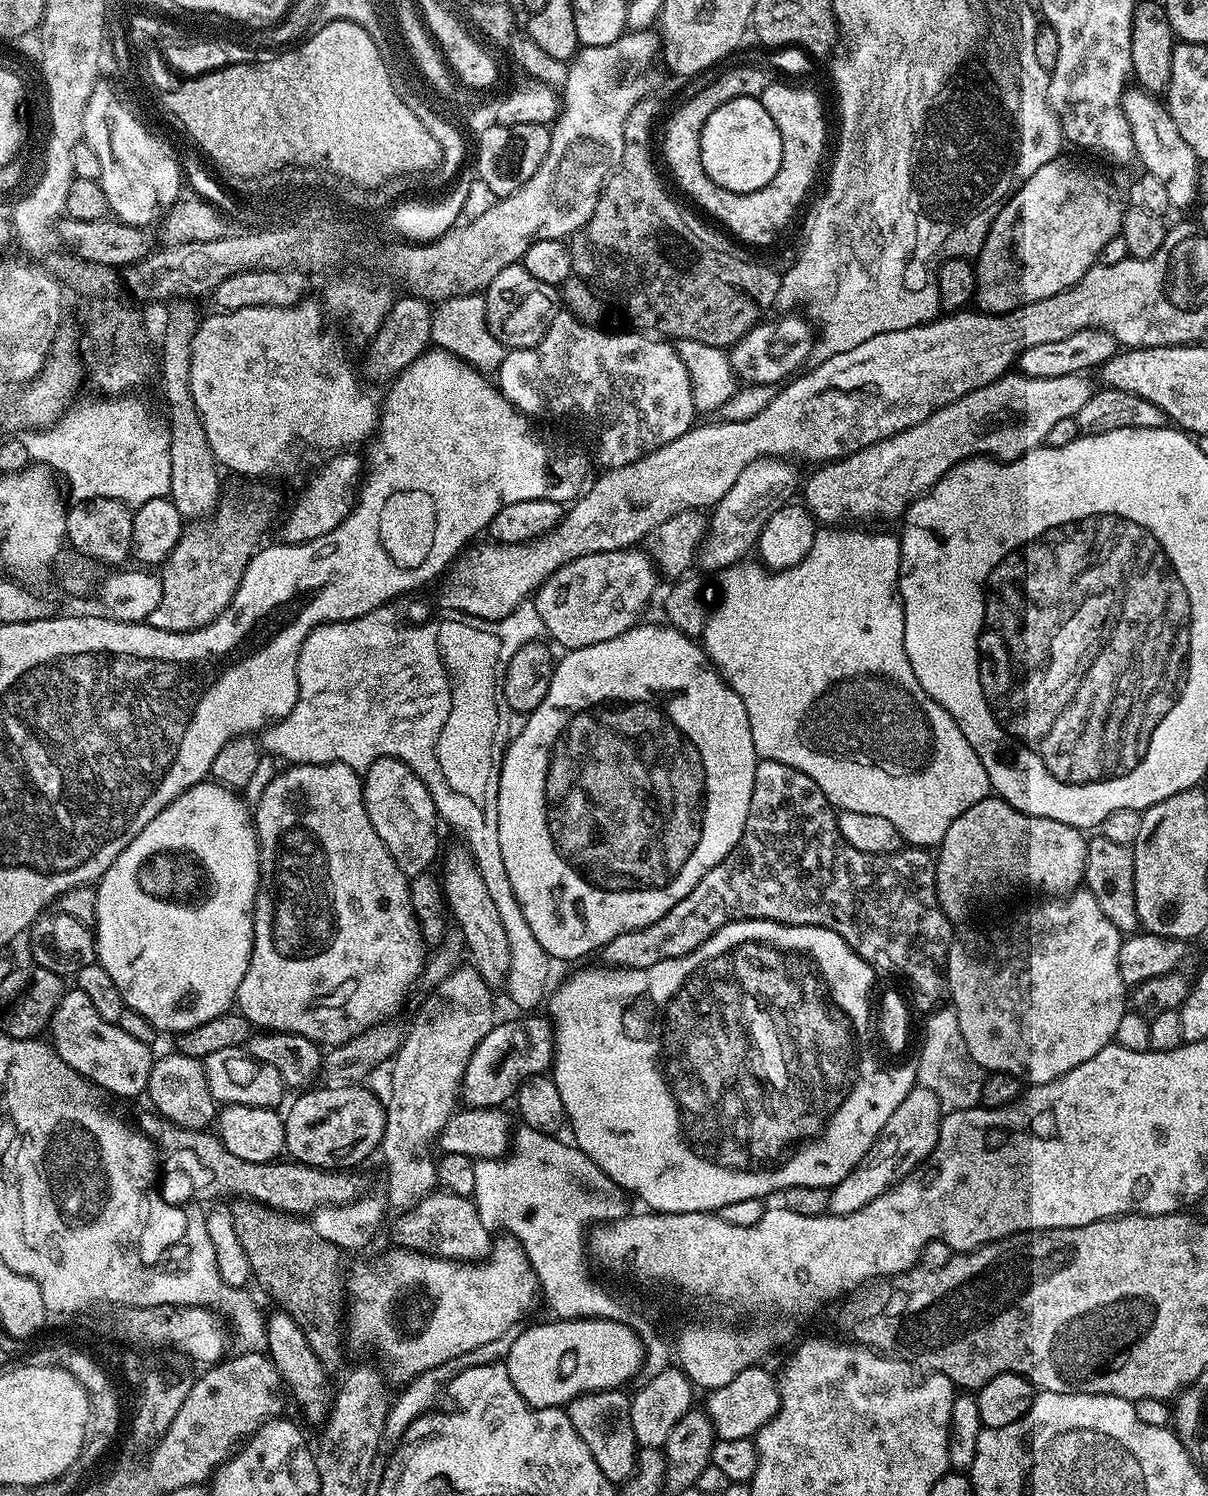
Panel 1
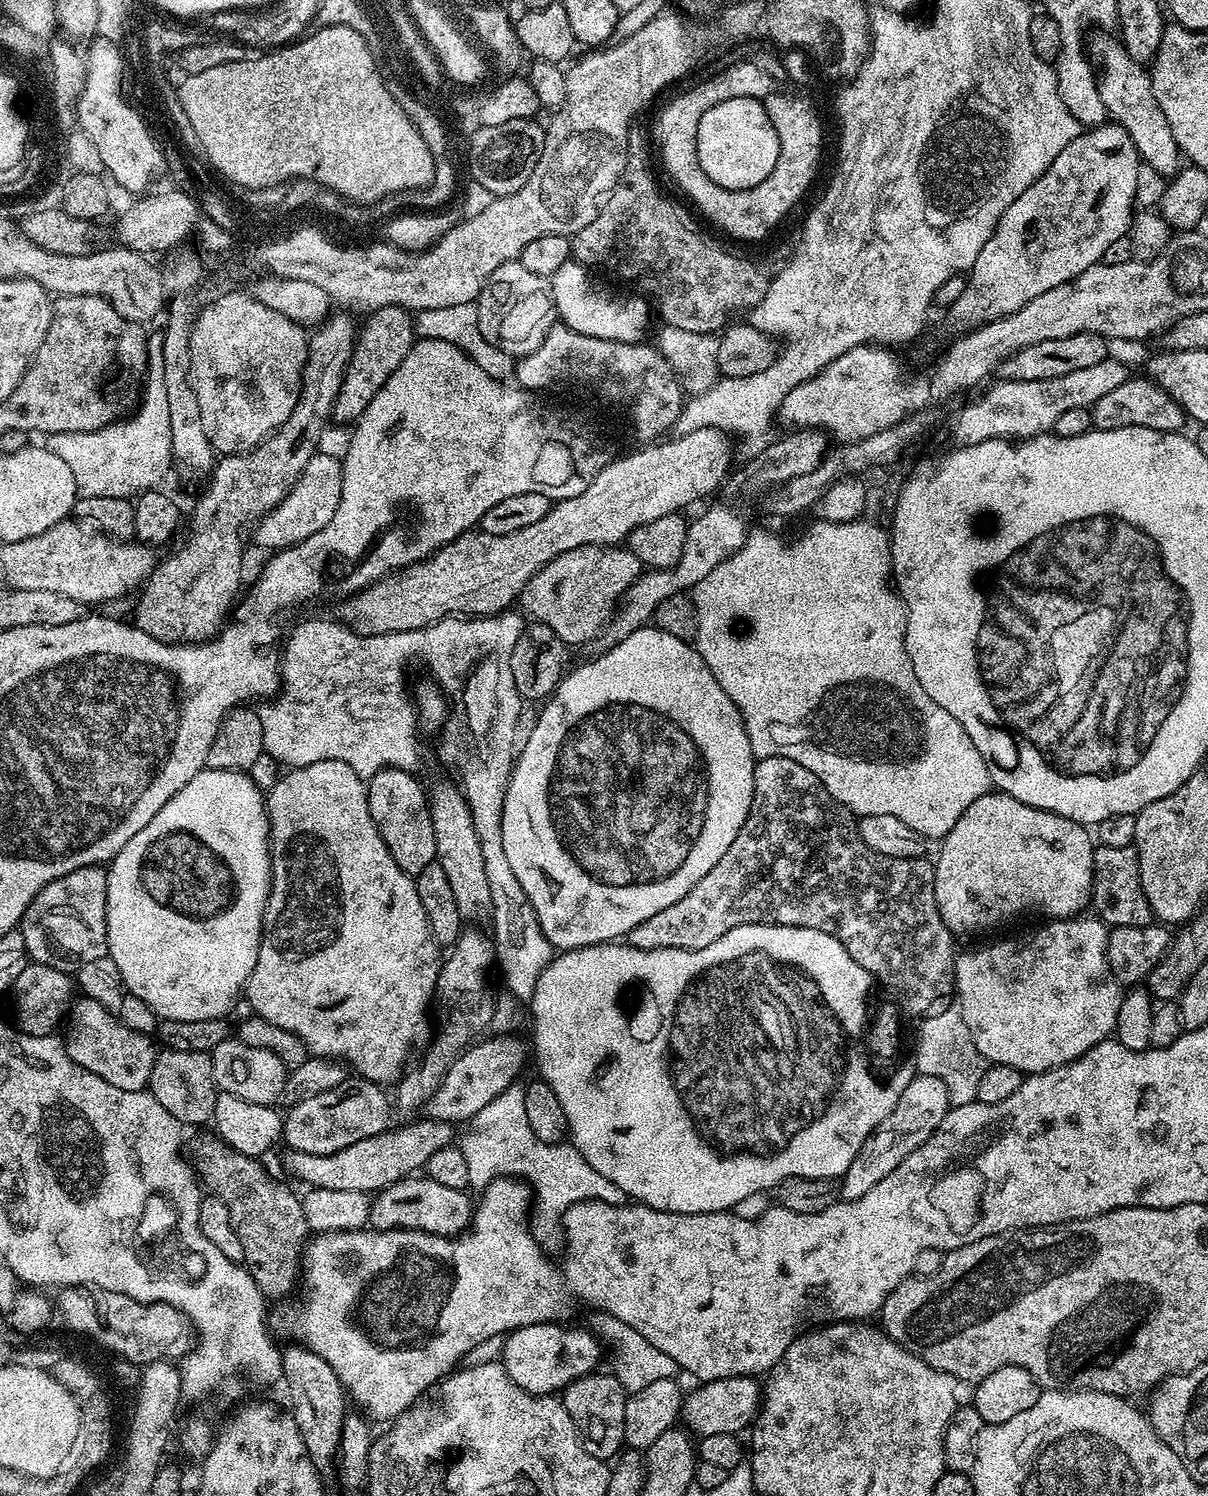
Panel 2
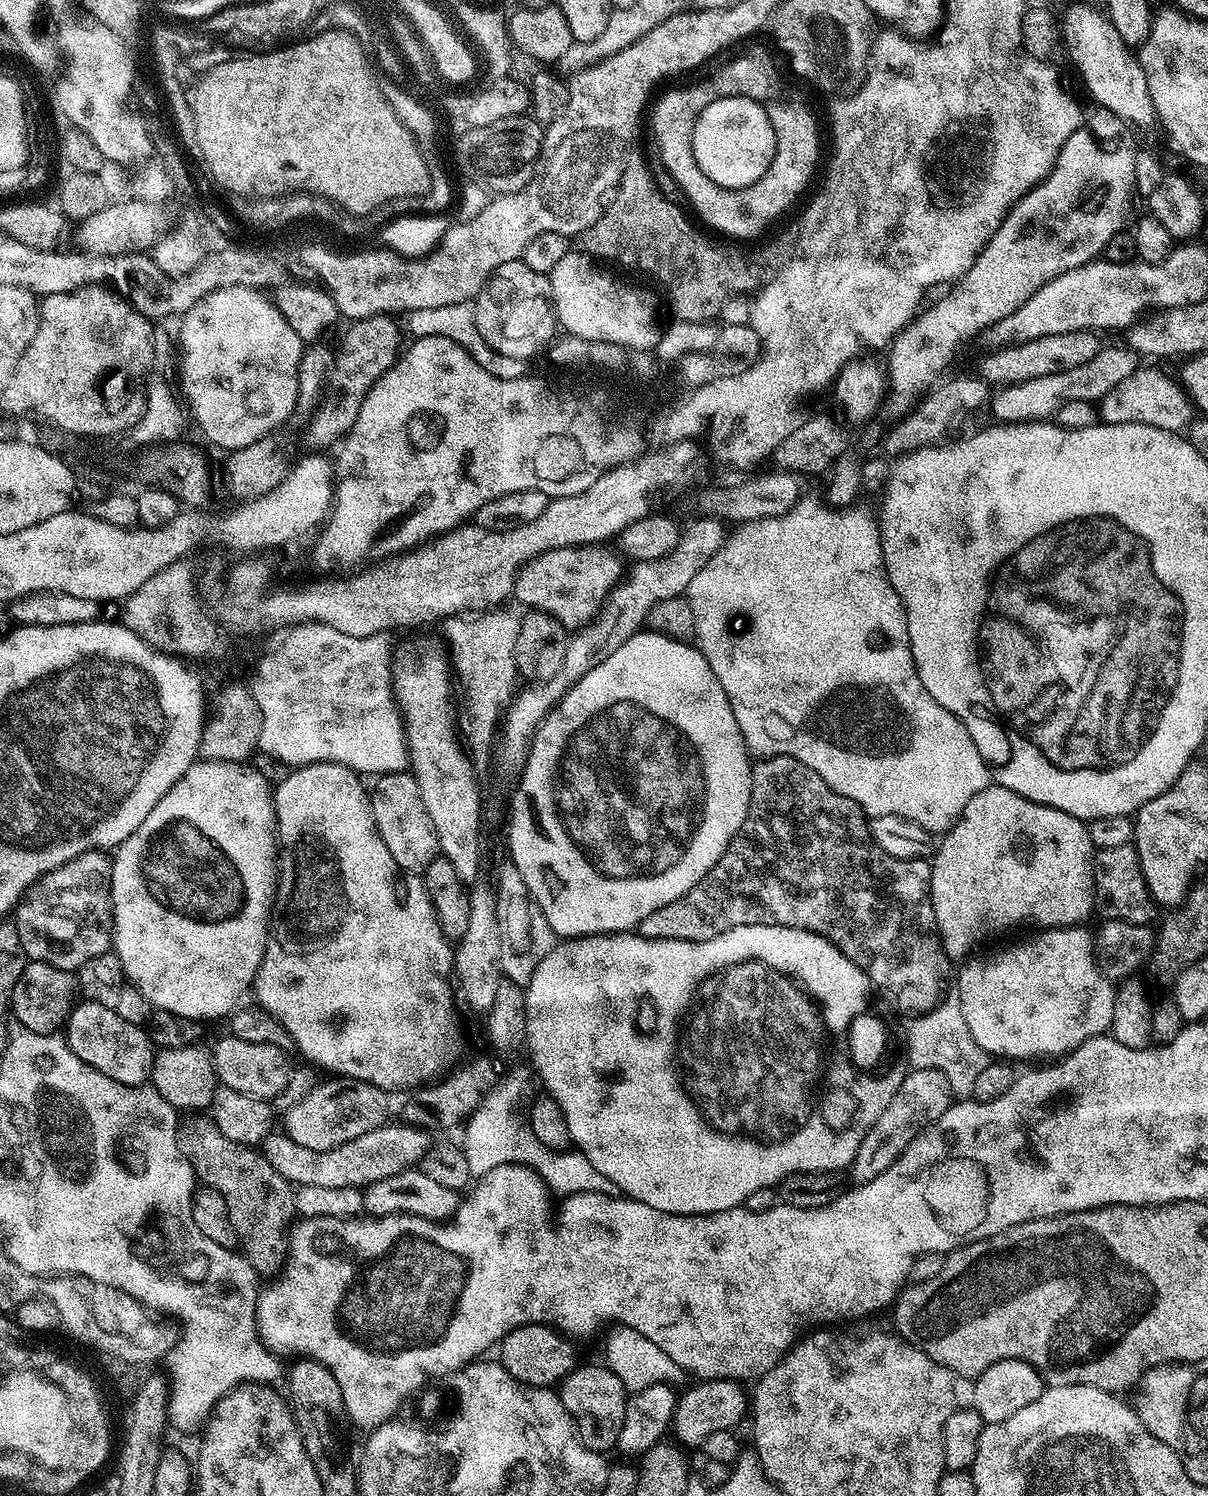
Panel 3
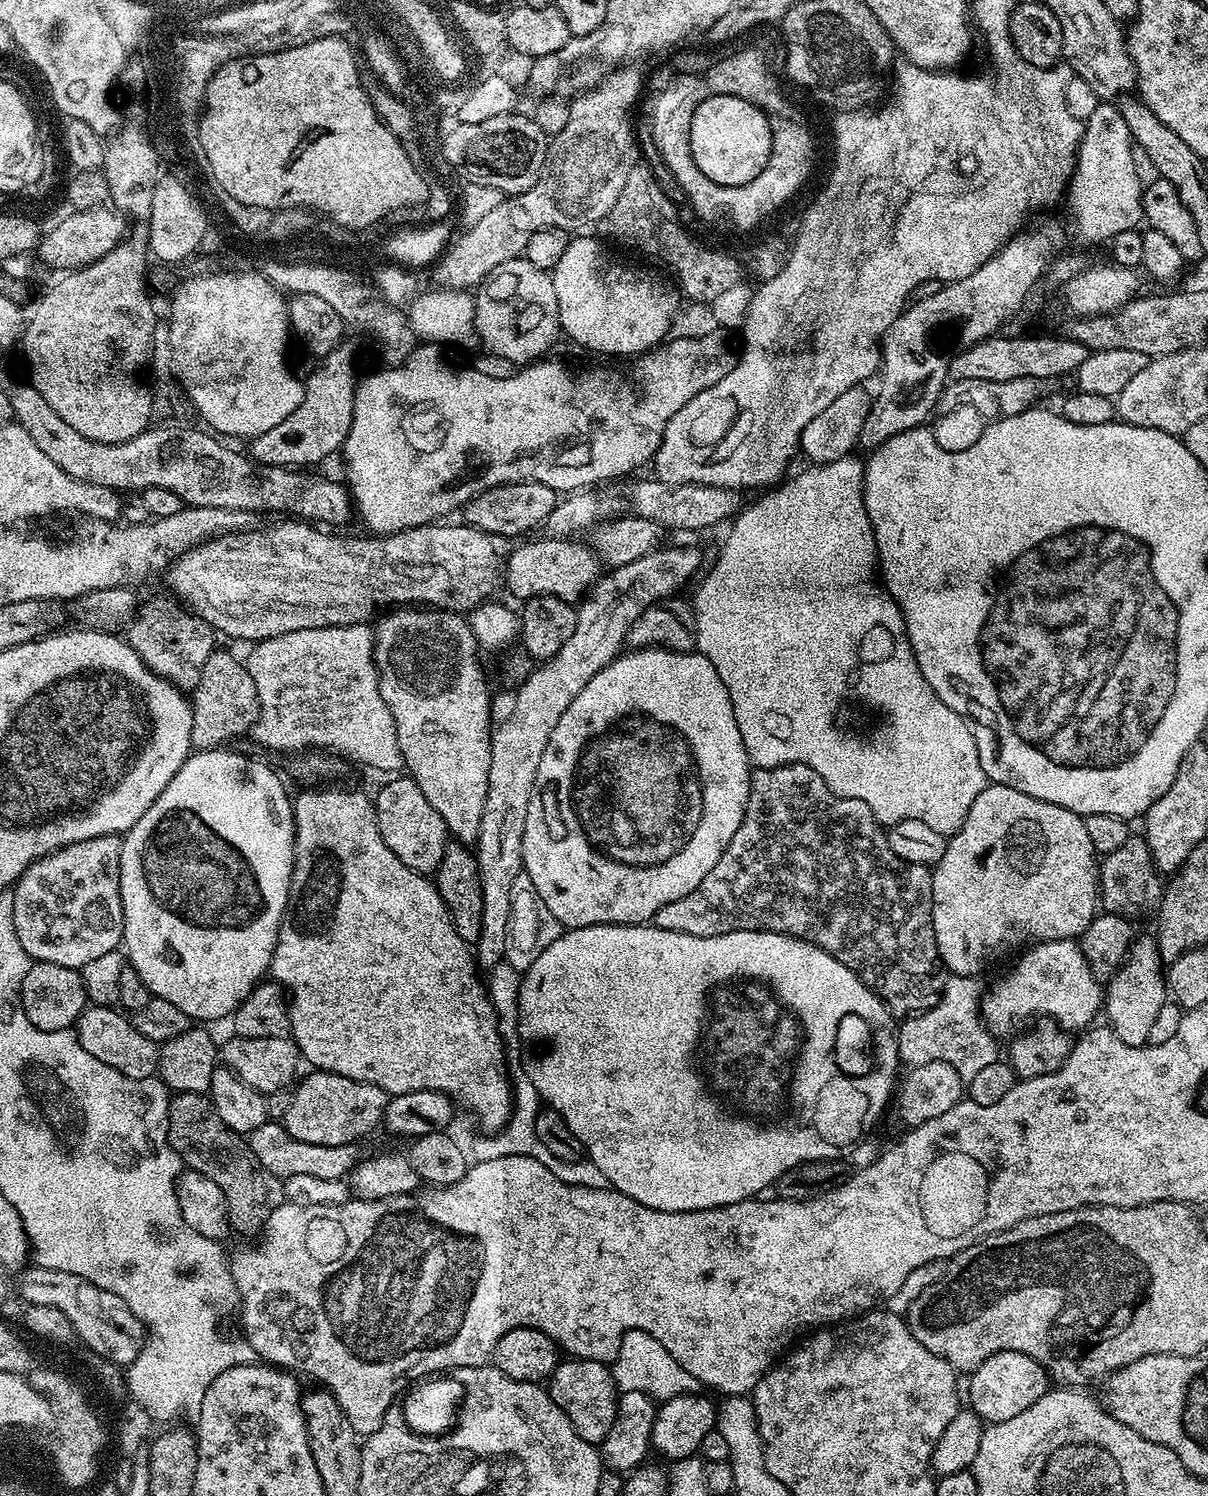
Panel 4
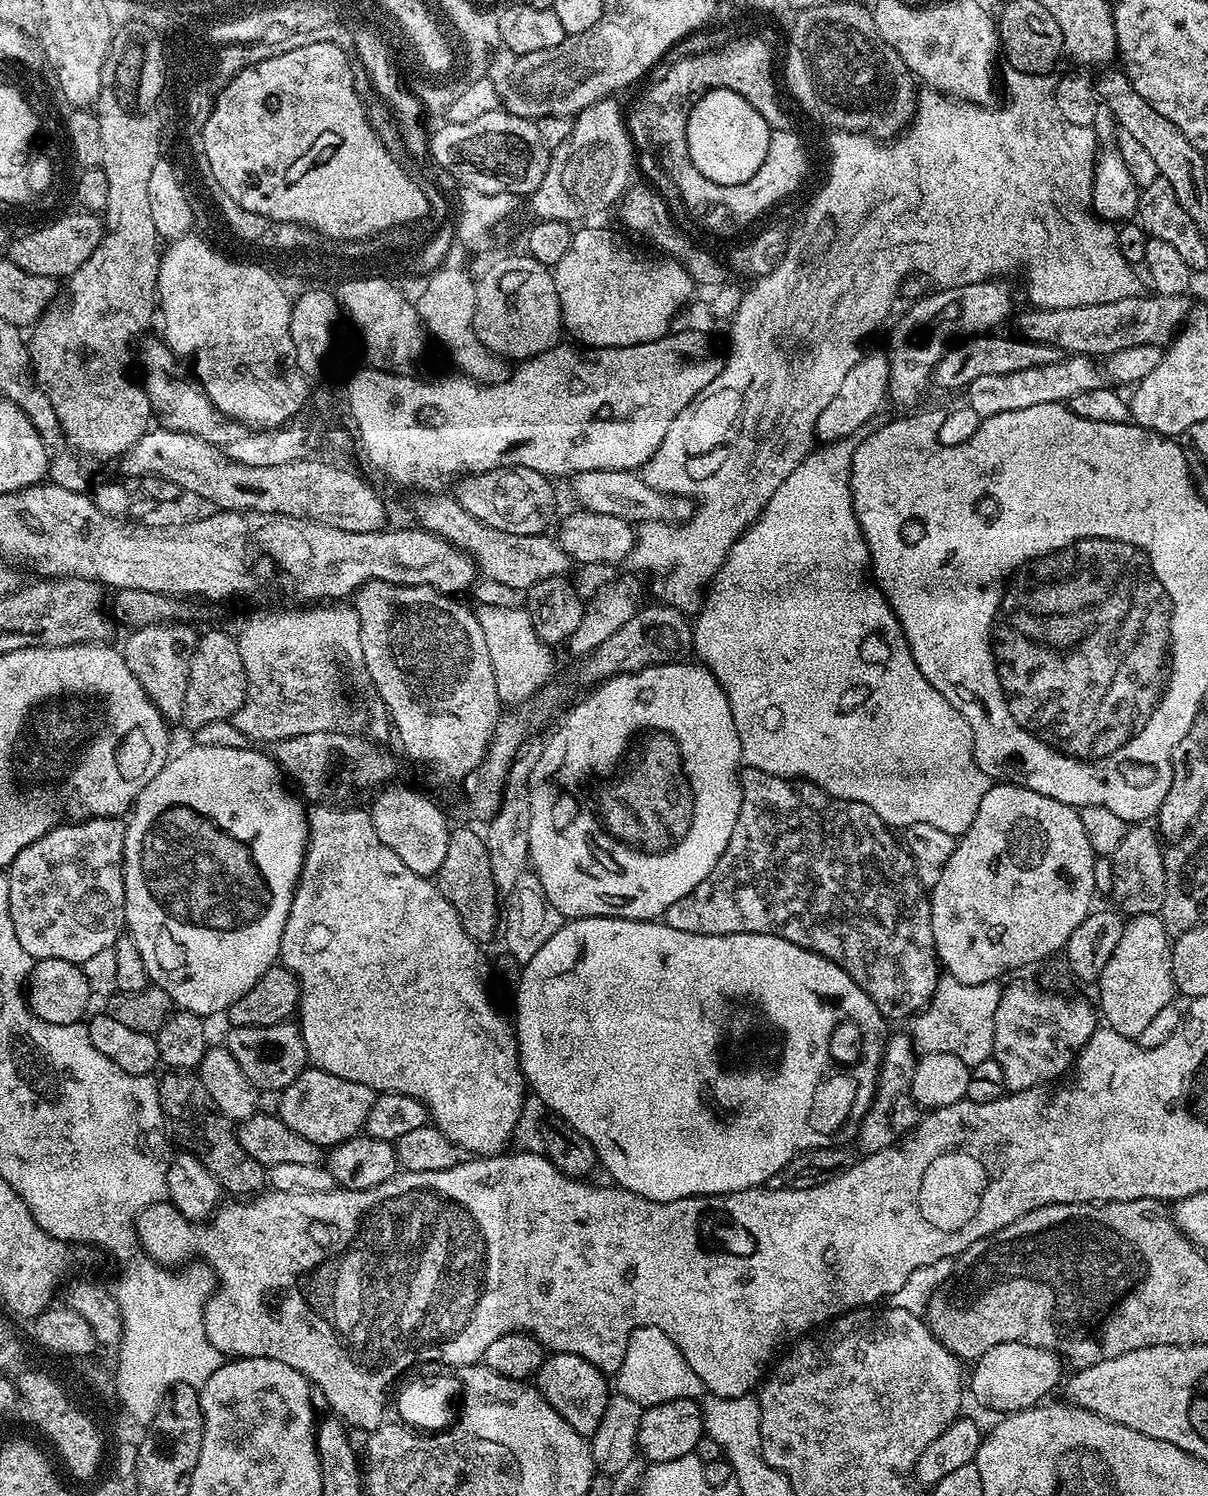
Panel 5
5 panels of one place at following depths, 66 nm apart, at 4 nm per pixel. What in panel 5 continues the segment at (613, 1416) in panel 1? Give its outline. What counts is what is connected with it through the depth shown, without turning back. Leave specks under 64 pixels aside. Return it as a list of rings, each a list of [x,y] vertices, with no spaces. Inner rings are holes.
[[[552,1352],[545,1355],[542,1366],[534,1377],[534,1386],[558,1410],[574,1430],[585,1438],[590,1438],[594,1430],[598,1430],[598,1422],[602,1422],[602,1414],[606,1414],[606,1406],[610,1399],[610,1380],[599,1368],[594,1367],[586,1358],[582,1358],[573,1352]]]

